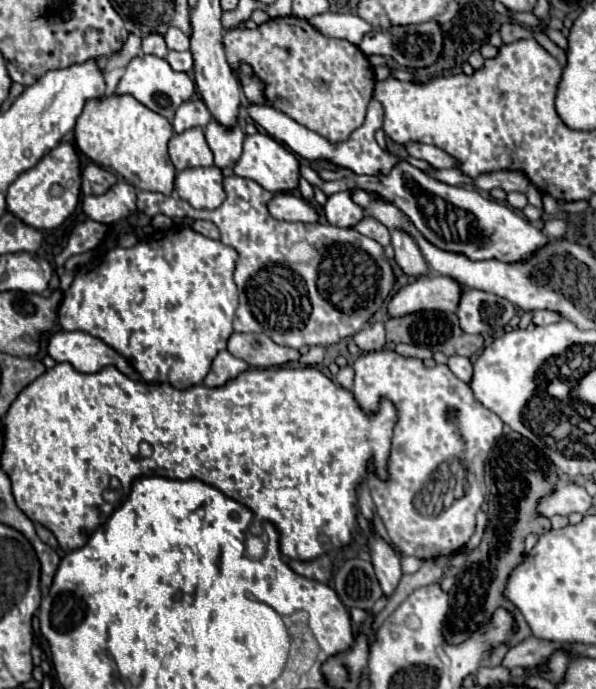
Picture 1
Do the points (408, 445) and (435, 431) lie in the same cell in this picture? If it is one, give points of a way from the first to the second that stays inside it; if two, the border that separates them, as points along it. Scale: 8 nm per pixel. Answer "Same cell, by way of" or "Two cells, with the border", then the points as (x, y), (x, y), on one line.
Same cell, by way of (426, 441)

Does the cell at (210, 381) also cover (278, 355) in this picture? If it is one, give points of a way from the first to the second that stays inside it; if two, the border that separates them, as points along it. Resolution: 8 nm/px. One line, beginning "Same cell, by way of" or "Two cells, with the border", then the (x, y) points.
Two cells, with the border (227, 350), (232, 355), (234, 355), (234, 357), (238, 357), (238, 359), (242, 359), (242, 361), (245, 361), (249, 365), (249, 368)

